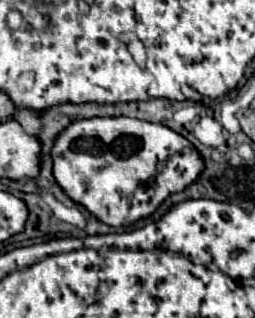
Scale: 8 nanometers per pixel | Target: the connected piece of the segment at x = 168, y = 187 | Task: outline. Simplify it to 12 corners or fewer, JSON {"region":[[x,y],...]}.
{"region":[[71,123],[55,179],[99,221],[149,217],[205,163],[161,123]]}

